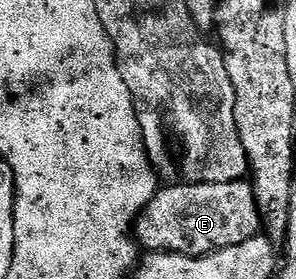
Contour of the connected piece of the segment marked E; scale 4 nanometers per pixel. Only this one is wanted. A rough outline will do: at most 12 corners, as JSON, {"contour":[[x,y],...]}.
{"contour":[[252,182],[162,186],[146,252],[209,255],[262,230]]}

